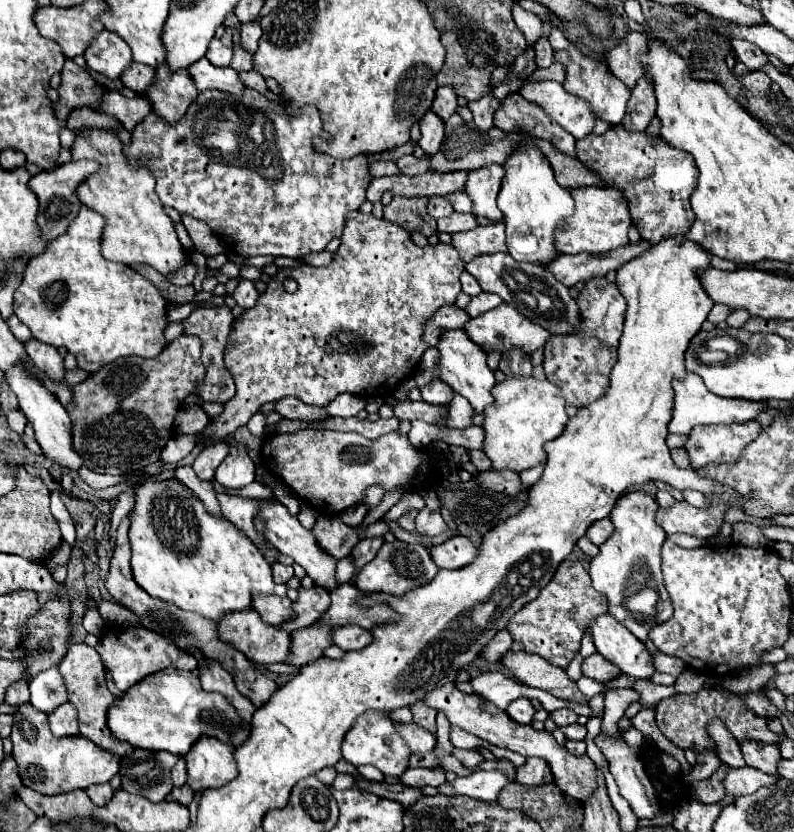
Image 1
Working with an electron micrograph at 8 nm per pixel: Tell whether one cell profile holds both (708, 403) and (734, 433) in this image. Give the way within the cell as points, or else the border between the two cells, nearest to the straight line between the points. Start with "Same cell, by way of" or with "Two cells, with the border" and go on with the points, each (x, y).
Two cells, with the border (688, 435), (691, 433), (691, 430), (695, 426), (711, 424), (744, 424), (750, 422), (751, 420), (756, 420)

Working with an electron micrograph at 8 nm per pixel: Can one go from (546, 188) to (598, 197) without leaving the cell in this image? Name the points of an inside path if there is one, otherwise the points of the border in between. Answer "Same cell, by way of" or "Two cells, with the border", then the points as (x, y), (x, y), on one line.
Two cells, with the border (555, 245), (553, 236), (555, 235), (556, 227), (563, 225), (564, 221), (569, 216), (572, 216), (572, 211), (574, 211), (574, 200), (569, 189)

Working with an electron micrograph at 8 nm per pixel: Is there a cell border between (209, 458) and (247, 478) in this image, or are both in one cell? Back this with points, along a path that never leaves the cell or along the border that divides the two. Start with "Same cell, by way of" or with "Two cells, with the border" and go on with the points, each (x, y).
Two cells, with the border (214, 479), (215, 470), (227, 457), (230, 448), (225, 443)

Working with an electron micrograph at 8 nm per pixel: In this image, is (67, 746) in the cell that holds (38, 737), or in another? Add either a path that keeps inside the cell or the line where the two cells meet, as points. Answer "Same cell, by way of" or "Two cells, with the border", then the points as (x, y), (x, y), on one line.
Same cell, by way of (52, 748)

